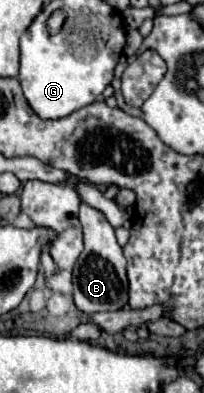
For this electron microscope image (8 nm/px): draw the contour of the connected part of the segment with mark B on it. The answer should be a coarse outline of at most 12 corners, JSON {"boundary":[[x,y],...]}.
{"boundary":[[81,204],[73,268],[85,314],[127,306],[125,256],[105,216]]}

